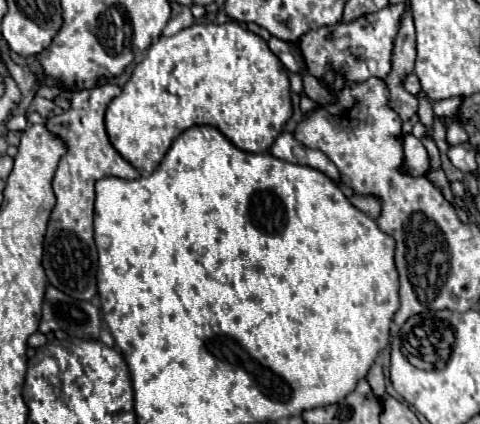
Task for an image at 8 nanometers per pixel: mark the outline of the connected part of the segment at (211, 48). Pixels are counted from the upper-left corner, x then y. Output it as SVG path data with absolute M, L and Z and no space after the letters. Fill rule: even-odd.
M236 21L223 24L198 22L179 31L177 35L161 35L159 41L151 45L145 59L135 67L131 79L125 83L121 95L109 103L105 127L113 147L141 173L151 173L165 157L173 139L193 125L217 127L233 145L241 147L243 151L265 153L281 135L291 113L289 71L271 53L267 41Z

